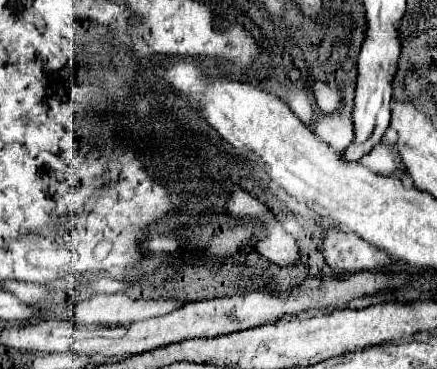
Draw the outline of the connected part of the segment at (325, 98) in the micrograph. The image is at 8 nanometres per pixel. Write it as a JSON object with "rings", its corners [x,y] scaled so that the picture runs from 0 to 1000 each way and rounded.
{"rings":[[[719,220],[714,252],[723,263],[723,285],[737,312],[755,312],[783,295],[783,257],[778,257],[773,230],[760,230],[746,220]]]}

